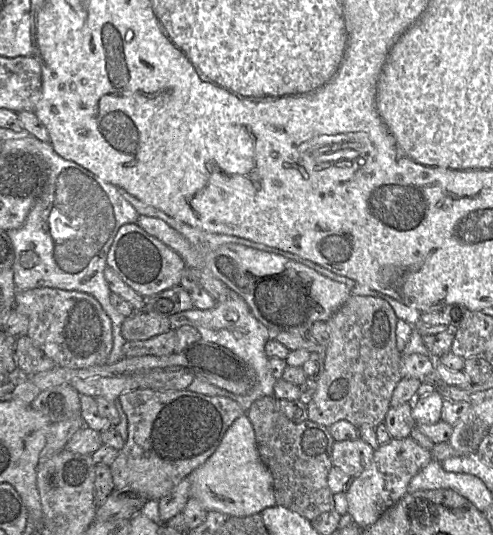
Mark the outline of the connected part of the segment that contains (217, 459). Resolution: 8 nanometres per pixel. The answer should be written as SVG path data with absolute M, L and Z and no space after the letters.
M247 415L232 423L215 452L186 478L190 481L191 498L199 500L207 511L244 517L276 505L274 479L259 455L254 428Z

